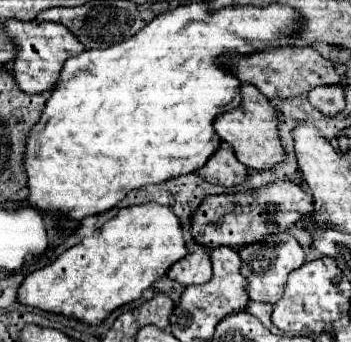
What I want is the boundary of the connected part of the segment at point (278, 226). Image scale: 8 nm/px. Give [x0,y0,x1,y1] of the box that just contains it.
[191,180,313,248]

